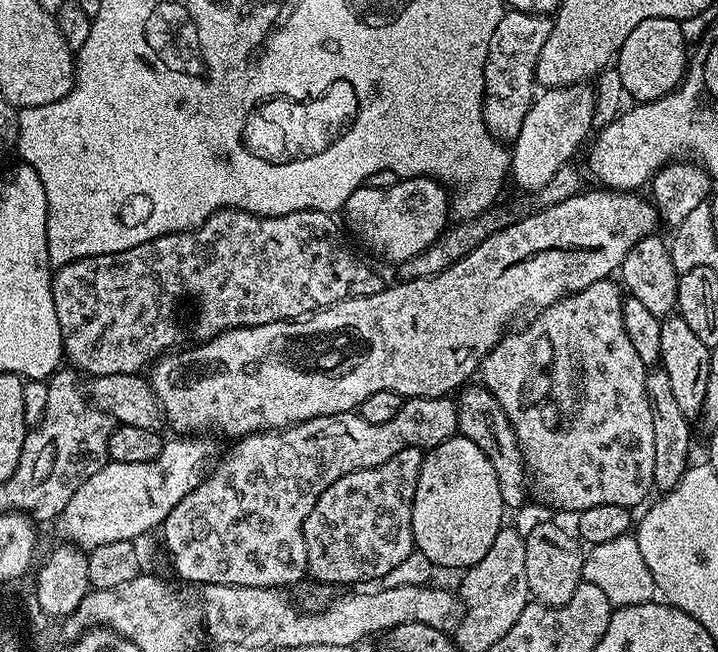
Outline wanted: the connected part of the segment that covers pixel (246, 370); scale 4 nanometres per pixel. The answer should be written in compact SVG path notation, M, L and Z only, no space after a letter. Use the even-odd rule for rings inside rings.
M596 190L600 192L581 191L578 196L566 198L566 202L549 204L541 207L541 212L532 212L521 220L505 223L503 228L490 233L477 248L466 253L461 260L456 260L446 270L442 270L433 276L421 276L419 280L404 280L393 286L385 286L378 294L369 296L352 296L348 300L340 300L337 304L331 304L329 308L322 308L319 312L313 312L298 320L275 320L266 322L262 326L253 328L227 328L225 332L218 332L212 340L193 343L191 346L181 347L179 350L169 351L161 355L155 361L151 369L150 383L154 394L160 403L160 411L166 424L173 428L176 434L212 434L208 432L221 432L224 436L239 438L251 436L253 432L271 432L288 427L289 424L300 424L303 420L309 420L315 416L329 416L330 414L342 414L343 412L356 412L370 394L378 394L378 390L390 390L401 398L415 398L417 396L448 396L469 383L471 376L477 375L484 355L498 341L504 339L509 331L512 319L523 308L539 310L548 308L554 302L573 292L586 290L599 280L609 279L619 269L620 264L626 258L626 254L644 236L651 236L657 231L658 213L651 199L640 197L636 192L614 192L611 190Z

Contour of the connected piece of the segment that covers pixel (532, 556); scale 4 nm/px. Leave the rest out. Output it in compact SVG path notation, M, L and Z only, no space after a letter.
M536 524L524 536L526 582L531 599L551 608L570 602L574 590L582 583L585 549L569 529L568 532L556 524Z

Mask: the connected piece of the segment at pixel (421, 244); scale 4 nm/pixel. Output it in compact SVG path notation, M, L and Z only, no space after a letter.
M431 176L400 178L396 185L386 189L359 188L346 198L342 220L344 216L347 231L353 237L356 235L378 259L399 266L440 239L450 220L448 192L445 185Z

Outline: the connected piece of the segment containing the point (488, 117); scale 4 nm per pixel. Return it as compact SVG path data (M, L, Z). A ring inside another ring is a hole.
M508 10L490 37L484 67L484 121L493 136L501 142L515 140L518 130L522 130L522 118L526 118L538 88L538 54L542 46L546 46L546 38L550 38L552 22L551 15Z

